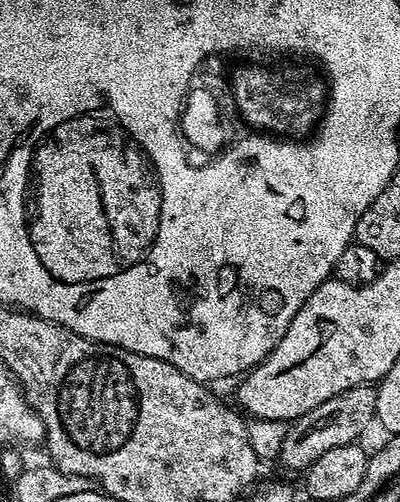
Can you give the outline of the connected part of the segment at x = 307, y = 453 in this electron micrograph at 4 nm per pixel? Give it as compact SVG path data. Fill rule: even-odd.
M360 384L351 390L343 390L343 394L335 394L335 398L327 398L323 406L315 406L307 414L292 421L283 438L280 462L289 468L304 470L319 458L319 454L327 454L327 450L335 450L335 446L347 446L360 441L361 435L374 423L377 414L377 388L372 384Z

